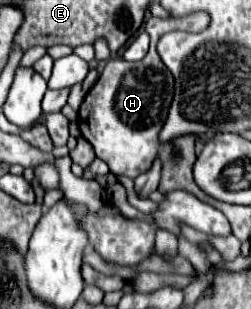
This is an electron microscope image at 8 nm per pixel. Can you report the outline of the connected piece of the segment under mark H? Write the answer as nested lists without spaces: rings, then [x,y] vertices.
[[[148,18],[144,24],[144,30],[150,34],[150,52],[144,56],[144,60],[138,64],[118,64],[116,58],[108,60],[100,78],[90,88],[90,92],[86,94],[78,110],[78,126],[82,136],[94,146],[96,156],[104,160],[110,166],[110,172],[116,176],[120,176],[120,170],[122,170],[124,176],[134,180],[138,174],[142,174],[142,170],[150,168],[150,162],[158,154],[158,132],[162,130],[162,124],[166,122],[166,116],[168,116],[168,108],[174,94],[174,78],[170,70],[166,70],[166,66],[162,64],[156,52],[156,42],[162,34],[170,30],[178,30],[178,28],[180,28],[180,18]]]

